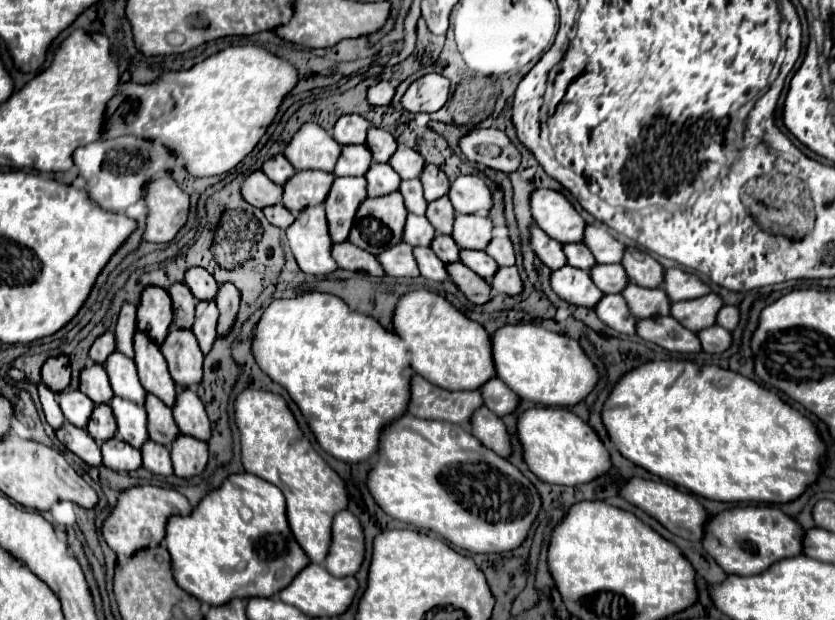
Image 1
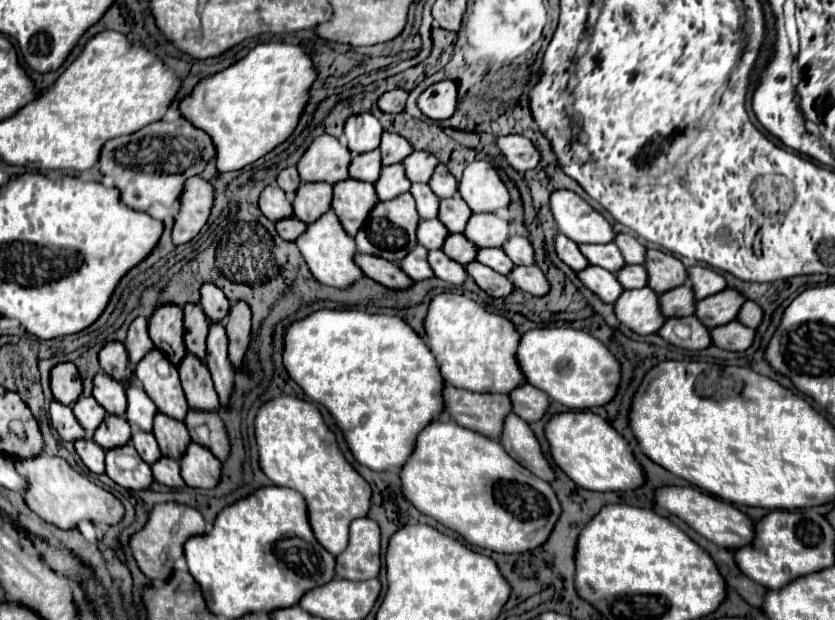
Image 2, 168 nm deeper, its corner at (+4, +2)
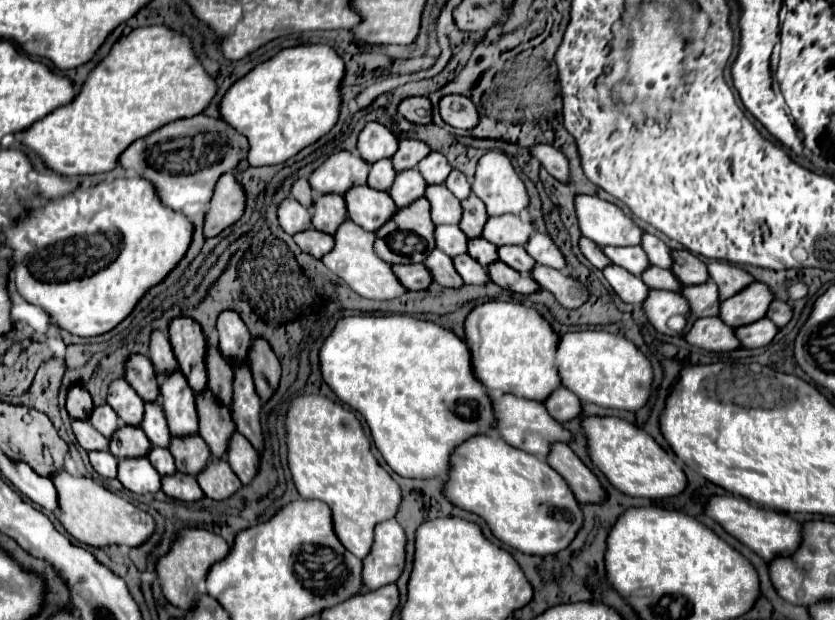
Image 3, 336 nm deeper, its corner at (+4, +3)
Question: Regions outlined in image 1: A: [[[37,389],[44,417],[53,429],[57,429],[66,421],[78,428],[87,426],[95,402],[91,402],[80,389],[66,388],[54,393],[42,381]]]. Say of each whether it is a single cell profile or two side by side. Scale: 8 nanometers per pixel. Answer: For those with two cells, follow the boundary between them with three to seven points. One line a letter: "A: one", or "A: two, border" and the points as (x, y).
A: two, border (55, 393), (54, 396), (58, 408), (67, 420)

